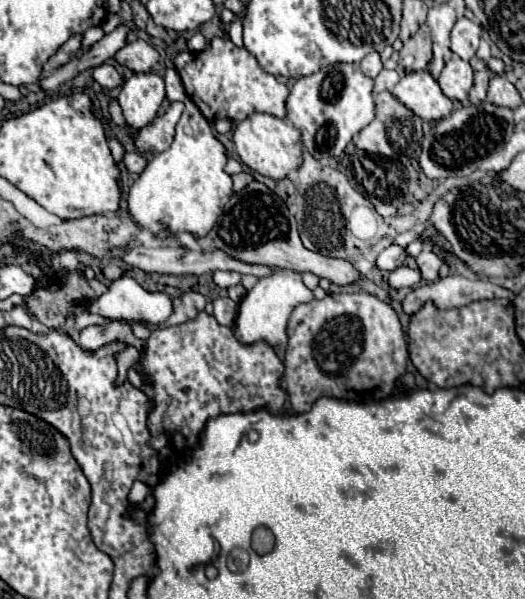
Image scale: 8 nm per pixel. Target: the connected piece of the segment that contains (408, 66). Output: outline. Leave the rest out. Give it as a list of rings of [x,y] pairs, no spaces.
[[[428,25],[420,26],[418,31],[403,44],[399,55],[400,61],[407,73],[427,68],[428,63],[430,63],[433,57]]]

